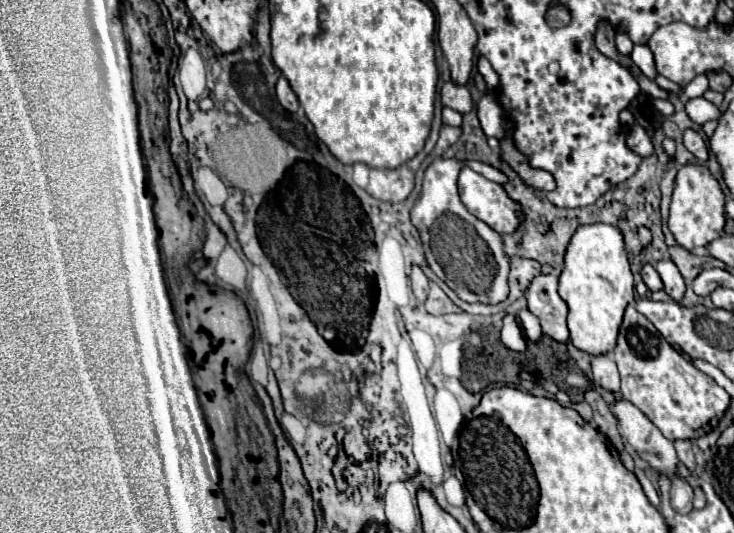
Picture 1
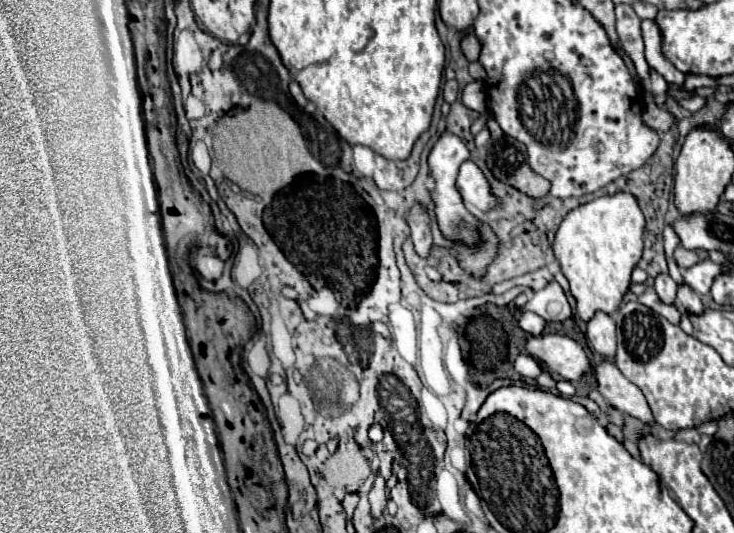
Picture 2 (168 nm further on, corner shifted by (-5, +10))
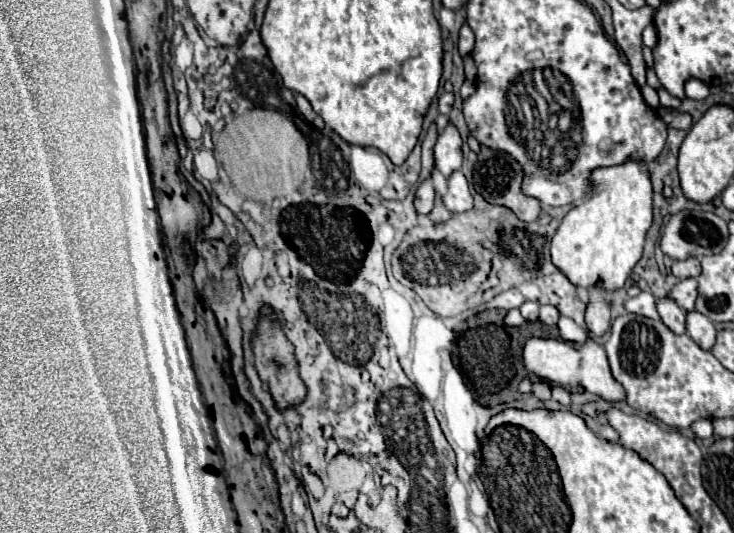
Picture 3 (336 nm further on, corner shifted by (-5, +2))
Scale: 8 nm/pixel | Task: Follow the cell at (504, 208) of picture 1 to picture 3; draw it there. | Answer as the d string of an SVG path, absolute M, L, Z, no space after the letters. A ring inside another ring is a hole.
M461 170L453 172L447 180L449 188L447 192L443 194L443 204L449 212L453 214L459 214L459 212L467 212L473 208L473 196L469 192L469 182L467 178L463 176Z

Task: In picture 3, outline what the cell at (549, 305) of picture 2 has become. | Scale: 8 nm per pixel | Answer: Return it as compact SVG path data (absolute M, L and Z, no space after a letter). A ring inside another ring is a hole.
M551 304L541 306L539 320L541 320L543 324L557 324L557 322L559 322L559 318L561 318L561 312L559 312L555 306L551 306Z

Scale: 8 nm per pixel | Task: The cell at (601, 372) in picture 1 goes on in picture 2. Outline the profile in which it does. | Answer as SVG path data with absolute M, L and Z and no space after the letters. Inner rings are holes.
M595 312L595 316L587 322L587 338L591 346L609 360L615 356L615 330L615 320L607 312Z

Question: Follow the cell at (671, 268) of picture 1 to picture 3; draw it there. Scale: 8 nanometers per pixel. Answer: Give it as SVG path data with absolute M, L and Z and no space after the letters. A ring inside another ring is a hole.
M697 310L687 312L687 334L705 350L709 350L713 346L715 328L713 328L711 320Z

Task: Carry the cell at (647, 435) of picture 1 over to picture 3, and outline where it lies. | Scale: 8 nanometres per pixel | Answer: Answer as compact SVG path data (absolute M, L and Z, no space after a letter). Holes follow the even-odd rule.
M529 338L523 350L523 360L529 372L535 376L543 378L551 386L565 386L573 390L587 390L611 404L615 402L625 402L625 390L623 386L613 378L609 360L605 354L605 348L593 340L589 340L581 348L573 348L571 344L563 340L553 340L553 338Z

